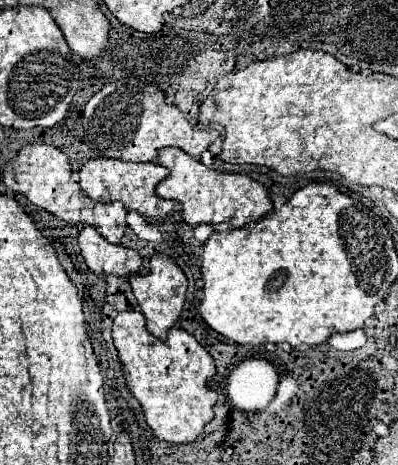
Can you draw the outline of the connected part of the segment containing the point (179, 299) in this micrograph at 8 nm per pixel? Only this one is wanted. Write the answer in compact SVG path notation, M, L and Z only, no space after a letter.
M155 254L149 260L149 274L141 276L141 274L131 274L129 276L133 294L139 302L139 310L143 312L145 320L147 320L147 328L153 336L165 340L167 330L179 320L183 304L185 304L185 292L187 292L187 278L183 274L183 270L175 264L173 258L165 256L165 254Z

